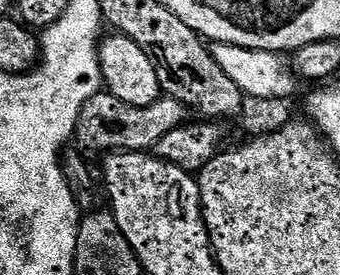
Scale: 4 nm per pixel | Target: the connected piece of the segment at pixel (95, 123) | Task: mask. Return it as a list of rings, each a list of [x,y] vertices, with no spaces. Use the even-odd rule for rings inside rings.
[[[100,91],[81,107],[81,115],[77,119],[73,138],[74,144],[76,146],[79,144],[78,148],[84,154],[103,153],[102,155],[107,155],[112,151],[142,153],[154,150],[155,145],[161,143],[164,135],[169,135],[169,131],[178,129],[188,120],[187,116],[189,116],[186,105],[166,95],[160,98],[160,101],[155,101],[152,105],[135,106],[131,105],[130,100],[117,99],[114,93]]]

